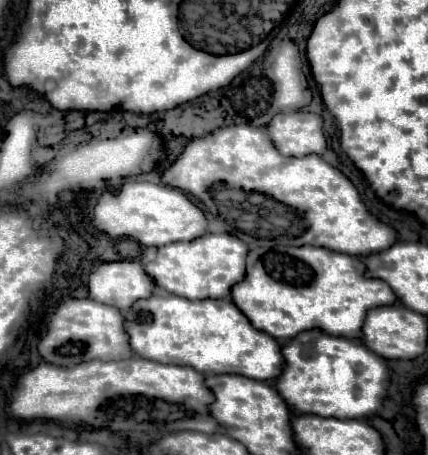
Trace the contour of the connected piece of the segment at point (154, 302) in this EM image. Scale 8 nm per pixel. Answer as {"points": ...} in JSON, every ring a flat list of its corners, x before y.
{"points":[[155,293,145,301,137,301,127,313,123,313,127,323,127,333,131,337,133,353,151,361,159,363,173,363,183,367,193,367,205,375,223,375,223,373,237,373,257,381,273,381,283,373,285,359,281,353,281,345,275,337,265,331,259,331,251,325,251,321,237,309,231,299,203,299,203,301,189,301,177,295,161,295]]}

